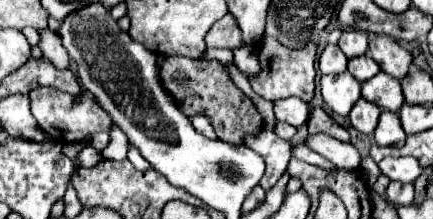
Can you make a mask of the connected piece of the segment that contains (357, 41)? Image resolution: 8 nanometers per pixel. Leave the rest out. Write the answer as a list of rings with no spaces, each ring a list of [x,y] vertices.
[[[344,30],[338,40],[338,46],[342,48],[342,52],[348,58],[362,56],[368,52],[368,34],[364,34],[360,30]]]

